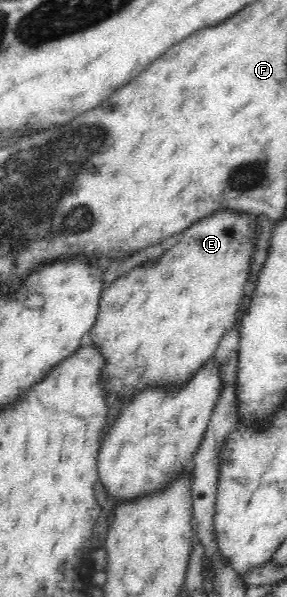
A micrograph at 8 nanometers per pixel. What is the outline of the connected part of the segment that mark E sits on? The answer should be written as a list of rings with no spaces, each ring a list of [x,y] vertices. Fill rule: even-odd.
[[[219,208],[180,232],[177,243],[164,249],[156,260],[132,267],[126,274],[106,283],[99,299],[95,325],[85,340],[99,345],[97,348],[105,356],[105,383],[109,393],[120,393],[128,400],[147,385],[180,386],[214,357],[223,335],[229,329],[235,329],[242,317],[241,305],[249,287],[259,227],[257,218],[251,219],[247,212]]]

